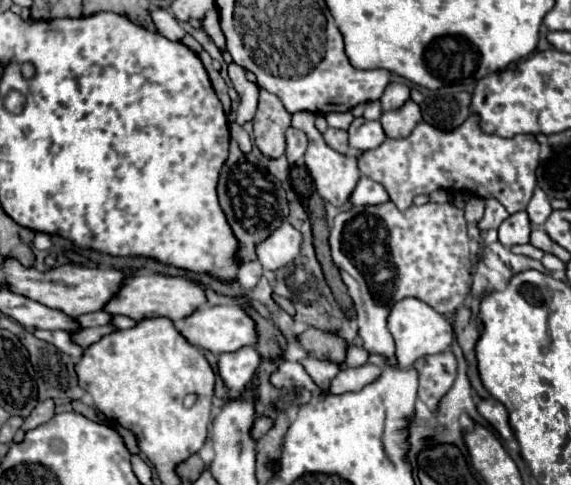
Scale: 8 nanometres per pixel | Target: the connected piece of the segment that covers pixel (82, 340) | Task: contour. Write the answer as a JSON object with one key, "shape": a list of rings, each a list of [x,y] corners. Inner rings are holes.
{"shape":[[[103,325],[103,327],[95,327],[95,329],[83,329],[83,331],[79,331],[77,335],[71,335],[71,337],[81,347],[89,347],[89,345],[101,341],[105,335],[115,333],[115,331],[119,331],[115,325]]]}

